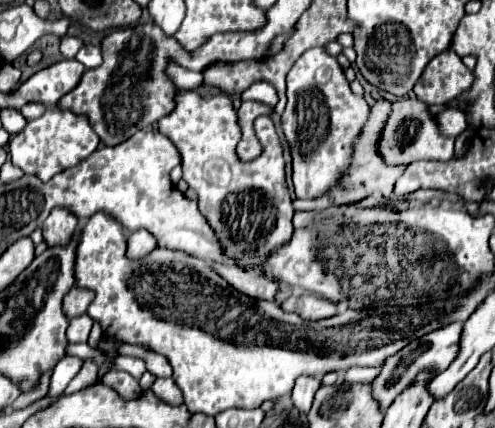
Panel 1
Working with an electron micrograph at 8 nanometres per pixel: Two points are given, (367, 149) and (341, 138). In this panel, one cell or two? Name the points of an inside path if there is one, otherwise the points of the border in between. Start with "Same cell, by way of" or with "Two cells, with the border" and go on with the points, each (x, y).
Two cells, with the border (347, 180), (349, 169), (353, 166), (357, 141), (361, 137), (363, 129), (365, 129), (366, 122), (369, 121), (371, 107)

